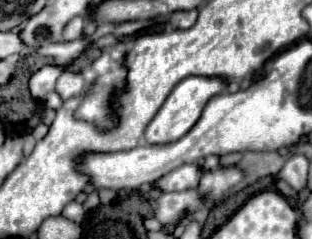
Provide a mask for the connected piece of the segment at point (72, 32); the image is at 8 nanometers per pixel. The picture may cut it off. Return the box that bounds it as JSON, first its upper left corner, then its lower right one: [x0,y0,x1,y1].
[65,16,83,40]

